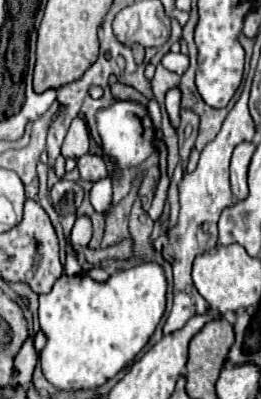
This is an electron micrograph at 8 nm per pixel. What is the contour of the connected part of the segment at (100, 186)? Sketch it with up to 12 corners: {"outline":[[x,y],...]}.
{"outline":[[99,179],[91,189],[97,213],[111,209],[111,179]]}

